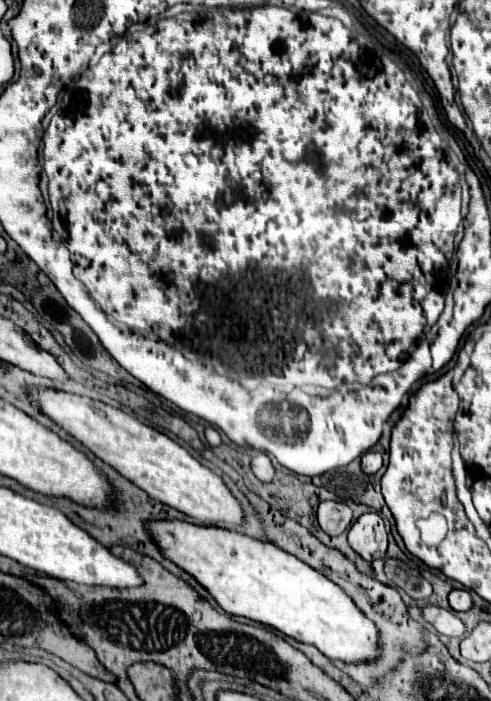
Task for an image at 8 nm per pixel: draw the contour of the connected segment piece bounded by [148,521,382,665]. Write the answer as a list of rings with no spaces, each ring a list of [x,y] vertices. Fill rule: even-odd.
[[[154,521],[148,531],[164,555],[194,575],[226,613],[252,619],[300,643],[314,645],[330,661],[360,665],[382,655],[380,629],[360,615],[356,603],[336,583],[284,549],[236,531],[196,527],[184,521]]]

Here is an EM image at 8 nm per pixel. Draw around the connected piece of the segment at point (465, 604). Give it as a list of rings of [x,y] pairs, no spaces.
[[[454,589],[450,595],[448,595],[448,601],[450,601],[450,607],[454,611],[470,611],[472,609],[472,597],[468,591],[464,589]]]

